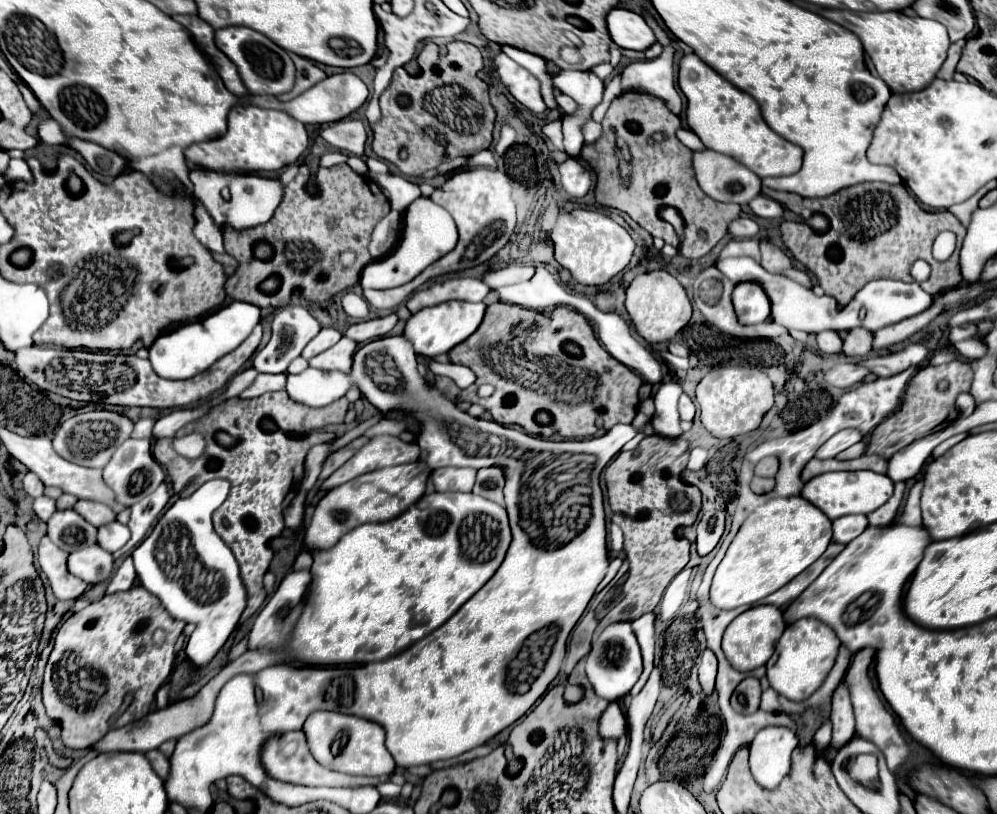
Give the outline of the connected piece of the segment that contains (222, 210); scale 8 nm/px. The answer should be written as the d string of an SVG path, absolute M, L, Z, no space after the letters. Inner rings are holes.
M193 170L189 178L195 184L195 196L203 200L215 222L221 226L227 220L237 230L267 222L283 198L283 184L277 178L263 178L257 174L219 174L211 170ZM225 188L229 188L229 196L225 194Z

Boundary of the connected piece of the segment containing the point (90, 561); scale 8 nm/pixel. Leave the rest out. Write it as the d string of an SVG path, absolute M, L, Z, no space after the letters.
M85 546L83 550L73 550L67 560L67 568L77 578L85 580L87 584L99 584L111 578L113 572L113 558L101 546Z

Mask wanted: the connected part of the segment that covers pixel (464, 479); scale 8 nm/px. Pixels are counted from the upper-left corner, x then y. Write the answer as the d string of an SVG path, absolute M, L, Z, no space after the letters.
M439 468L431 478L437 492L471 492L475 472L475 468Z

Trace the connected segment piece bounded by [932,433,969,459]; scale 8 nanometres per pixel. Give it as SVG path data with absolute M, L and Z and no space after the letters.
M961 433L958 435L955 435L945 441L943 441L939 446L937 446L933 452L932 452L932 457L938 458L945 454L946 451L948 451L952 446L955 444L961 442L963 439L965 439L969 434L968 433Z

